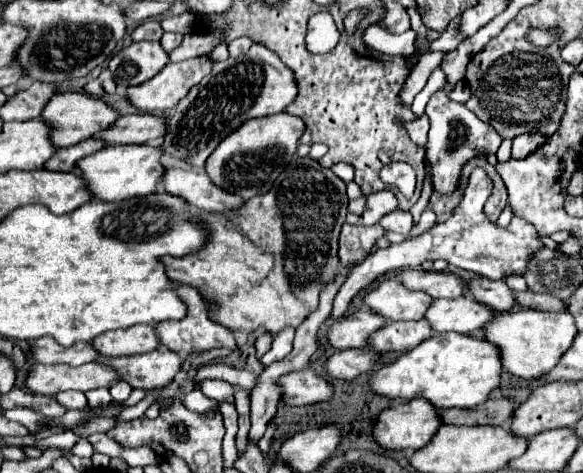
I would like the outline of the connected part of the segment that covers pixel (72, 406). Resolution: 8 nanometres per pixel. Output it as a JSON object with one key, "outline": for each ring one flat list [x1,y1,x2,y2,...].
{"outline":[[76,390,60,392,60,394,56,396,56,400,58,400,62,406,66,404,68,410,80,410,80,408,86,408,86,406,88,406,88,404,86,404,86,396,84,396,82,392,76,392]]}

